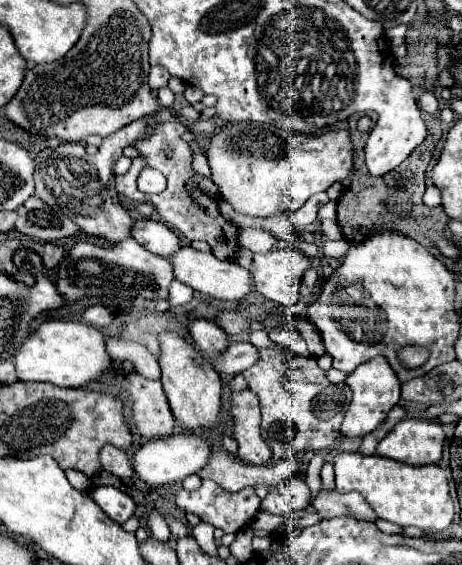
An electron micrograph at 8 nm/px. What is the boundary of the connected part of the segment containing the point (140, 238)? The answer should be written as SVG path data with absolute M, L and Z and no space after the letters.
M138 219L132 227L132 239L136 239L148 251L168 257L180 247L180 239L160 221L154 219Z

